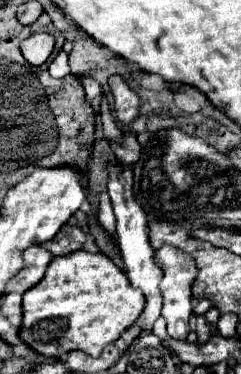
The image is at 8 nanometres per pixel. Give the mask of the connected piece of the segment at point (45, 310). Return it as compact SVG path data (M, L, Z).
M74 251L64 257L54 257L46 269L46 275L38 285L24 293L22 301L24 319L22 319L22 339L40 355L60 357L72 349L80 349L92 357L100 357L104 347L114 343L132 323L140 317L144 309L144 295L138 289L132 289L124 271L114 265L102 253Z

